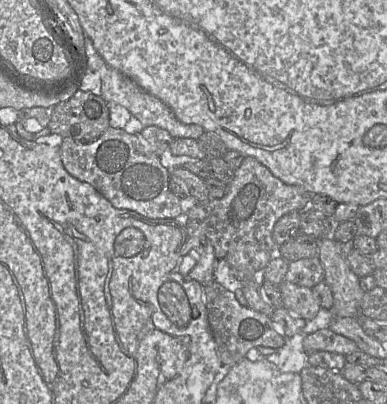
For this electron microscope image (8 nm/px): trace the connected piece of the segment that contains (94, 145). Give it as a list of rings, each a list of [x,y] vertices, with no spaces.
[[[109,127],[90,143],[63,138],[60,155],[71,176],[92,185],[116,208],[129,209],[152,219],[176,219],[182,213],[180,199],[169,188],[170,172],[162,166],[159,156],[148,148],[140,134]]]

